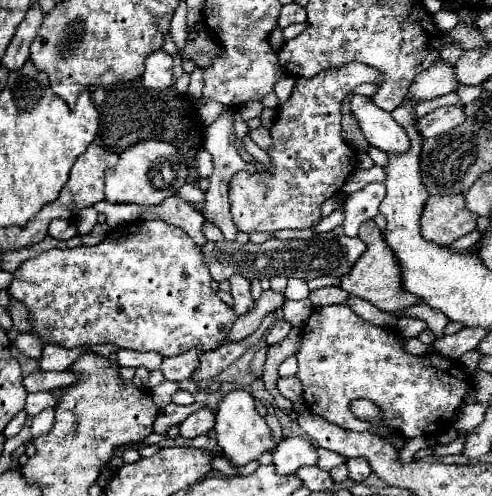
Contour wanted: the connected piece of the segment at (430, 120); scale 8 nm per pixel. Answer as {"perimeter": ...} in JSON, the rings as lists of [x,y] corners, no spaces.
{"perimeter":[[[440,107],[428,113],[426,117],[416,121],[416,131],[428,139],[428,137],[438,137],[446,133],[448,129],[454,129],[464,121],[464,109],[462,107]]]}

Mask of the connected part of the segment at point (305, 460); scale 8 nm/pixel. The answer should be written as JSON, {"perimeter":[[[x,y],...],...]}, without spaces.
{"perimeter":[[[294,437],[282,439],[280,445],[272,451],[272,459],[278,475],[294,475],[302,465],[316,465],[318,453],[310,441]]]}

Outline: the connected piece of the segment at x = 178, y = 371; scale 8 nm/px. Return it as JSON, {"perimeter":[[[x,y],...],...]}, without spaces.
{"perimeter":[[[192,349],[190,353],[180,353],[176,357],[166,357],[160,365],[160,371],[170,381],[190,379],[190,373],[194,373],[194,369],[196,369],[198,355],[200,355],[200,349]]]}

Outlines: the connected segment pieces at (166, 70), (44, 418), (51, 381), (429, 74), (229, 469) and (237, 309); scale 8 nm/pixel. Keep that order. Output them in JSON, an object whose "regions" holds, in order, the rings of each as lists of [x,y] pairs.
{"regions":[[[[156,51],[148,57],[142,83],[152,91],[164,91],[172,85],[172,57],[166,51]]],[[[48,408],[33,418],[30,429],[33,438],[47,434],[52,429],[54,424],[54,412],[54,408]]],[[[36,371],[30,377],[24,379],[24,387],[28,393],[34,391],[52,391],[58,387],[64,387],[73,384],[79,378],[79,375],[69,371],[62,371],[62,373],[44,373],[44,371]]],[[[442,59],[432,65],[432,69],[420,73],[410,85],[404,103],[422,103],[456,89],[456,81],[452,81],[452,67],[448,67]]],[[[217,456],[212,460],[212,469],[227,476],[238,476],[239,474],[225,457]]],[[[232,277],[232,279],[230,279],[230,285],[232,285],[230,293],[232,293],[232,297],[234,297],[232,309],[234,309],[234,313],[240,317],[240,315],[244,315],[246,311],[250,311],[250,307],[254,307],[254,299],[252,299],[252,295],[250,295],[250,281],[246,281],[244,277]]]]}

